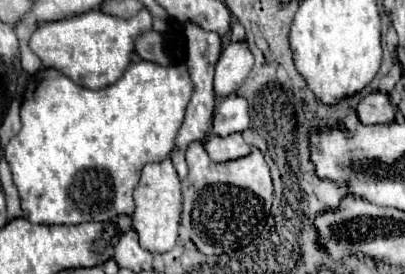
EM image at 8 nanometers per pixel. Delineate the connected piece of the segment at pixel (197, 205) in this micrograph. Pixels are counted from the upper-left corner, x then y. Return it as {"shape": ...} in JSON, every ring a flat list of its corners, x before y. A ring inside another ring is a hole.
{"shape":[[191,143,187,149,187,167,189,175,183,181,183,217,181,223,187,229,191,241,203,255,221,255,231,253,247,247,263,229,267,223,267,215,273,201,273,185,269,167,263,161,263,155,259,149,253,147,253,151,247,157,215,163,209,159,207,151,203,149,203,143]]}

